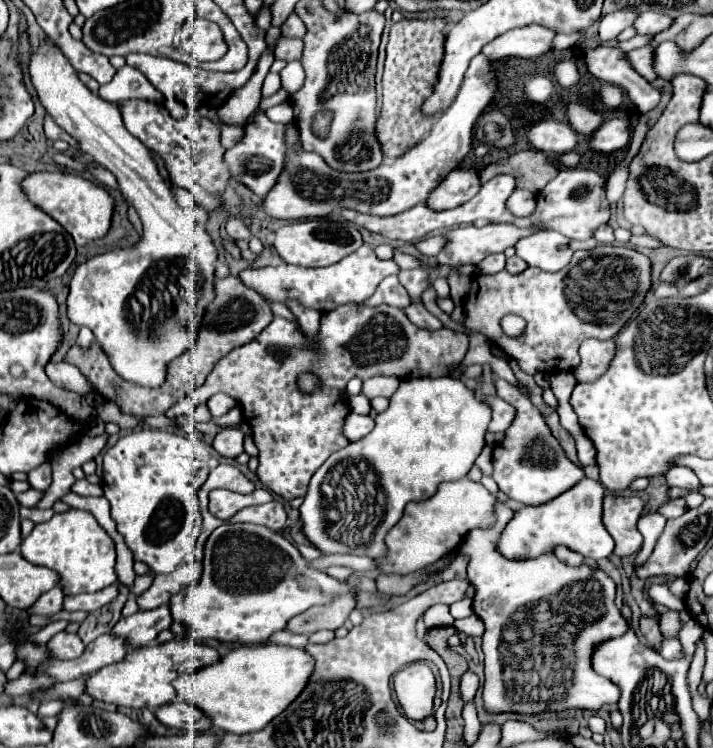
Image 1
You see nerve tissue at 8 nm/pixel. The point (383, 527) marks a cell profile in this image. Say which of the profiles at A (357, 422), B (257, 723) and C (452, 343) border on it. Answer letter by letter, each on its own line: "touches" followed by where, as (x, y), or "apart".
A: touches (368, 432)
B: apart
C: touches (318, 468)

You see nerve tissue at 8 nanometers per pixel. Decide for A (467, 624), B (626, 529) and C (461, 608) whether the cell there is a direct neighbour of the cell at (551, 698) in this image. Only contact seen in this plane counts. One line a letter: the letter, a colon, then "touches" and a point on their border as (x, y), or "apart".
A: touches (482, 621)
B: apart
C: touches (472, 605)

